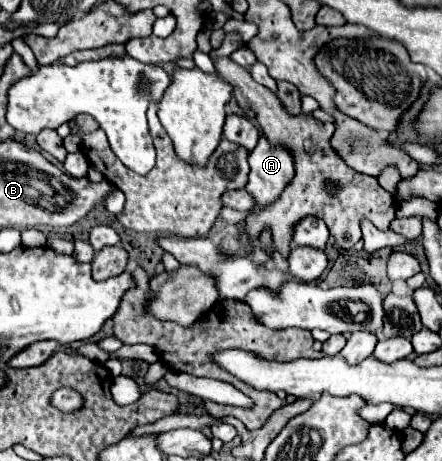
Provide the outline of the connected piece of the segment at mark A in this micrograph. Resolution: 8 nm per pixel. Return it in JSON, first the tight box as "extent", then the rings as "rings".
{"extent":[245,136,293,206],"rings":[[[261,136],[249,152],[249,182],[245,190],[255,198],[257,206],[267,206],[279,198],[293,178],[293,154],[283,144],[271,144]]]}

